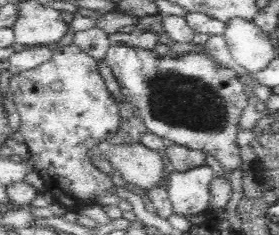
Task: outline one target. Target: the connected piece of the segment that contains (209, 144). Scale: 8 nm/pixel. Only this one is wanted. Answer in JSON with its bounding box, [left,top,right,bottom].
[104,43,247,210]

